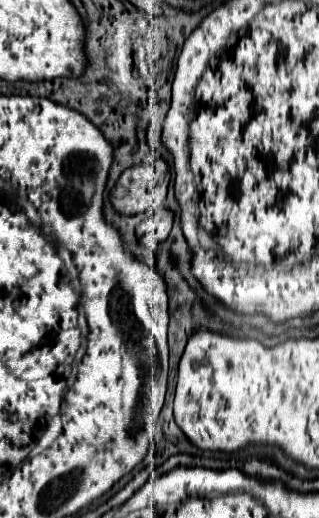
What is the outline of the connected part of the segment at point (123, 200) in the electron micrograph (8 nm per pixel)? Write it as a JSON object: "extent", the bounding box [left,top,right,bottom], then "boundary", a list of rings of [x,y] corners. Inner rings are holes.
{"extent":[110,157,170,213],"boundary":[[[162,157],[126,169],[110,193],[112,205],[120,213],[144,213],[158,209],[168,193],[170,167]]]}

